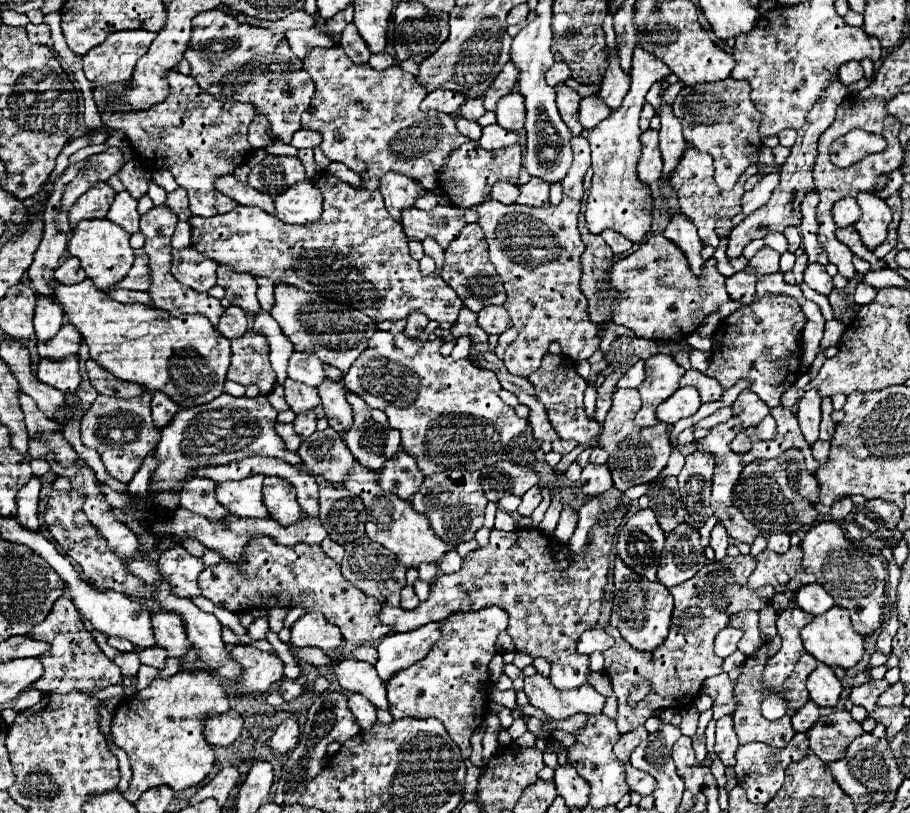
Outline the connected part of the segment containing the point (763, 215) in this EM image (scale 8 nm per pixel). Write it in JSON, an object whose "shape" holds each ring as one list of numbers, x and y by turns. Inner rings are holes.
{"shape":[[839,77,827,87,827,91,821,93,821,97,817,99,817,103,811,107,809,115,807,115,807,121,805,125,797,131,797,141,795,145,791,147,791,155,787,157,787,161,783,163,780,172,779,187,773,191,771,199,761,207,757,209,755,213,747,215,733,231,731,231,731,237,729,237,729,243,727,243,727,259,737,259,741,257,743,249,747,243,751,243,753,239,763,239,769,231,785,231,787,227,799,227,801,223,801,203,805,199,805,195,811,191,813,187,813,165,817,161,817,141,821,137,821,133,833,123,835,119,835,109,839,107,839,103,847,97,847,87,839,81]]}

